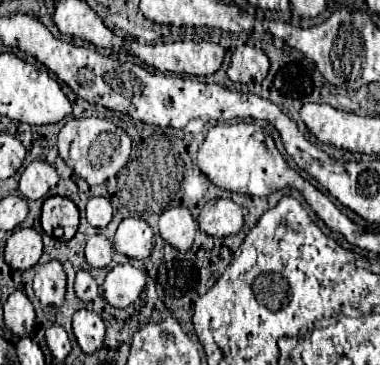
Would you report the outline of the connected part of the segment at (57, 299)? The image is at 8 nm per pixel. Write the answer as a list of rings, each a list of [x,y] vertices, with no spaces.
[[[49,261],[45,265],[39,265],[35,279],[33,279],[33,291],[43,307],[59,307],[65,301],[65,271],[59,261]]]

